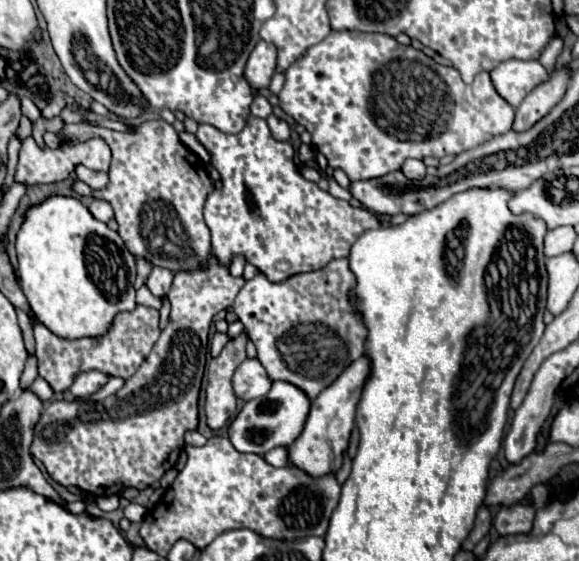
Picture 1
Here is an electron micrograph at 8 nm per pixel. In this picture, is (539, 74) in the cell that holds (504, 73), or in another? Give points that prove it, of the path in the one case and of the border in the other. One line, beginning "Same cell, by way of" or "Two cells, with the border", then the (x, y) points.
Same cell, by way of (521, 75), (532, 67)

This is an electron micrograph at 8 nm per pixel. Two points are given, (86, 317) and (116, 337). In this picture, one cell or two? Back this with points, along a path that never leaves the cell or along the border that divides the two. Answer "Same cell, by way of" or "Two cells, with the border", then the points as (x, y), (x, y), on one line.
Two cells, with the border (49, 329), (54, 335), (62, 339), (102, 338), (110, 331), (110, 327), (113, 327), (114, 319), (119, 314), (133, 311), (139, 305)

